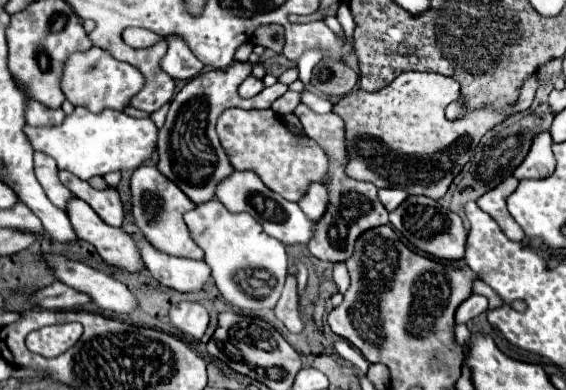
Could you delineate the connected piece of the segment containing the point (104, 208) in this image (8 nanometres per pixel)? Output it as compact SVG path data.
M60 171L60 181L72 191L74 197L86 201L104 223L108 223L112 227L122 225L124 209L122 209L122 201L120 201L120 195L116 189L110 187L106 191L96 191L86 181L82 181L76 175L70 175L66 171Z

